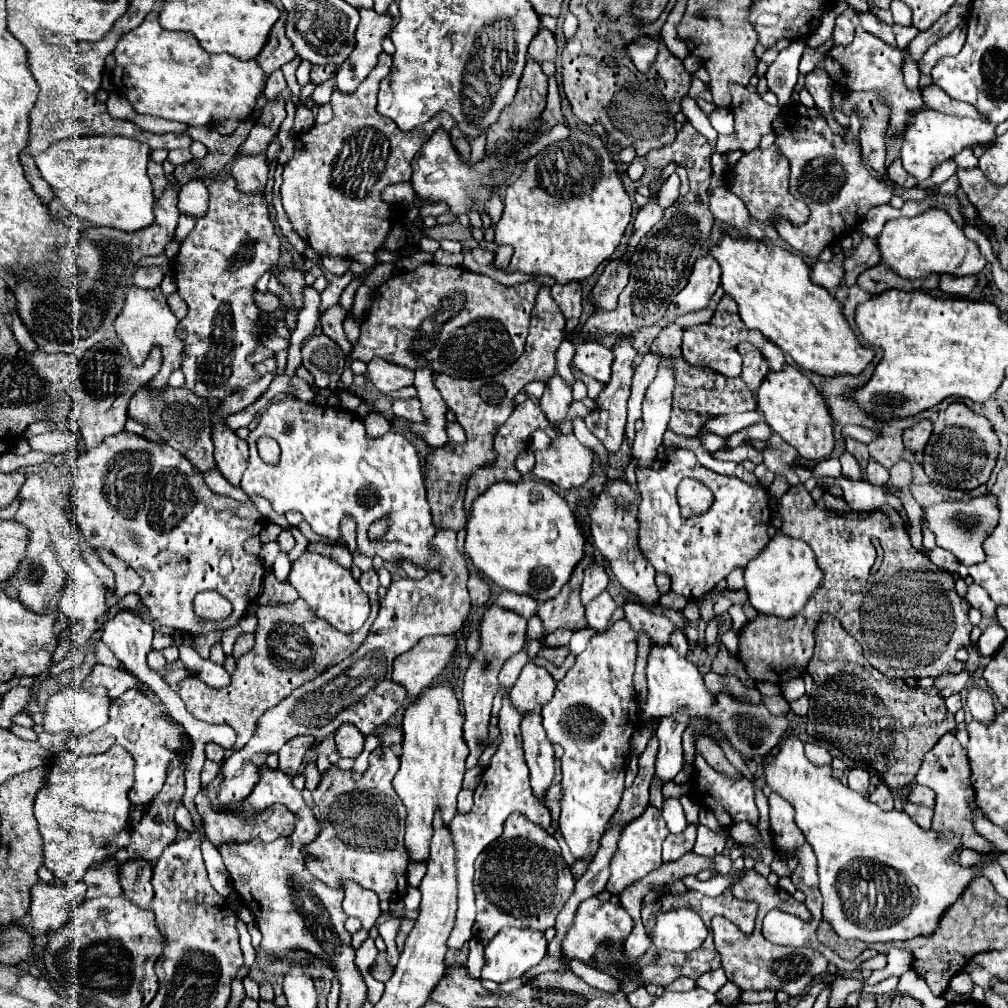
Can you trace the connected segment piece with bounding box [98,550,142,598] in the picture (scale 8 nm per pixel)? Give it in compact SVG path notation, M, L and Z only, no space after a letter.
M98 550L98 554L100 554L100 560L116 574L116 596L118 598L126 596L126 592L136 592L142 586L142 578L126 562L118 560L106 550Z

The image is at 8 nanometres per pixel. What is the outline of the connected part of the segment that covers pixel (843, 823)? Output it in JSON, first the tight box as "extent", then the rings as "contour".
{"extent":[760,734,974,942],"contour":[[[786,734],[778,742],[776,756],[764,756],[760,768],[766,786],[786,798],[796,808],[796,826],[802,830],[818,858],[820,892],[824,896],[824,920],[842,938],[856,938],[862,942],[898,942],[916,936],[928,936],[936,930],[942,912],[958,900],[966,890],[974,872],[962,870],[958,858],[950,858],[960,840],[948,834],[922,830],[904,812],[884,812],[866,796],[846,788],[832,778],[830,766],[814,766],[804,754],[804,742],[796,734]]]}

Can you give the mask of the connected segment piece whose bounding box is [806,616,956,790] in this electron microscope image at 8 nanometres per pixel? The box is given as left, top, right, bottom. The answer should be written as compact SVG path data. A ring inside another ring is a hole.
M822 616L820 626L816 628L816 660L810 660L808 674L814 680L812 692L810 692L810 710L808 710L808 734L814 740L820 740L824 744L830 744L838 748L846 758L862 764L872 764L872 768L888 782L892 790L902 790L910 786L916 780L918 768L922 766L924 754L934 748L934 744L946 734L956 730L954 714L950 714L944 706L944 698L940 692L932 688L920 688L920 686L908 686L902 678L890 680L882 676L876 668L868 664L864 658L864 652L860 644L846 634L846 630L840 626L840 622L832 616ZM850 684L862 684L862 690L852 688Z

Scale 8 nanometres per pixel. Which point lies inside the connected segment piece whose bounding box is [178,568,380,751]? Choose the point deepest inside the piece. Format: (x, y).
(293, 645)

